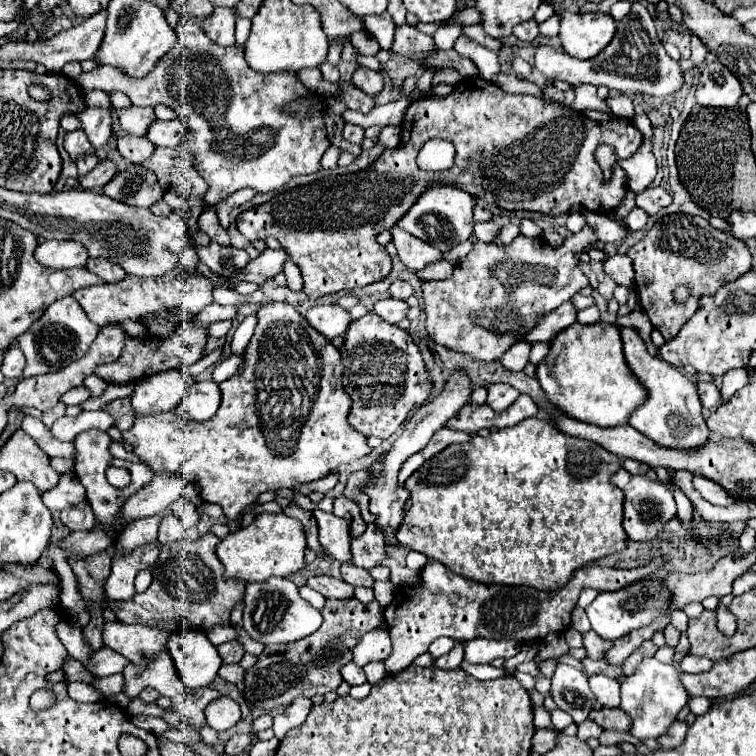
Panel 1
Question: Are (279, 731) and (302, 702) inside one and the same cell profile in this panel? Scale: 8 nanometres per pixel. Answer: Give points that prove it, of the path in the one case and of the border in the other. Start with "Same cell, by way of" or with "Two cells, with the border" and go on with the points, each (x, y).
Same cell, by way of (287, 725)

